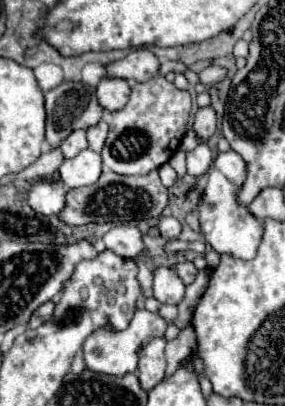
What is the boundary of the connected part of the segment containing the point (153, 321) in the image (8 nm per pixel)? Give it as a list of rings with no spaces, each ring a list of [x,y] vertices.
[[[137,308],[127,330],[123,332],[115,332],[115,330],[99,330],[95,334],[91,334],[85,344],[83,344],[83,358],[85,358],[85,366],[91,370],[91,372],[97,372],[97,374],[107,374],[107,376],[125,376],[129,372],[135,372],[137,370],[137,358],[139,358],[139,352],[145,344],[149,344],[153,338],[159,338],[163,336],[167,330],[167,322],[157,316],[155,312],[149,312],[145,308]]]

